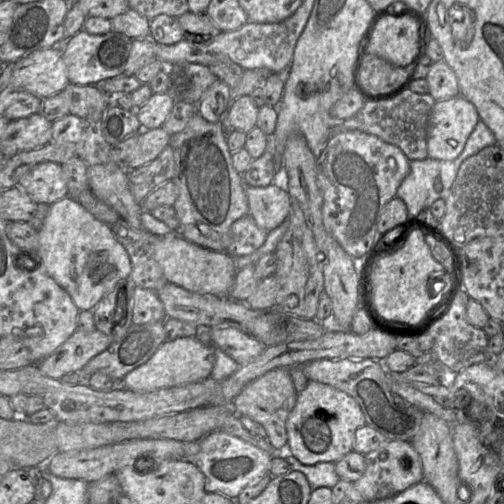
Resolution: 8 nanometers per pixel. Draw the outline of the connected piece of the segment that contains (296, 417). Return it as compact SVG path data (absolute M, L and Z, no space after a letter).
M309 381L305 389L297 394L295 406L287 417L285 451L304 465L336 463L353 451L355 432L365 425L363 411L353 397L330 385Z

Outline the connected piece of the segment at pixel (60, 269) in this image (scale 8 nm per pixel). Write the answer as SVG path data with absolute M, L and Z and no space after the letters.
M68 196L50 205L44 223L38 231L36 256L44 264L47 274L69 294L80 311L92 311L117 283L131 274L129 255L114 237L110 226L96 219L80 203Z

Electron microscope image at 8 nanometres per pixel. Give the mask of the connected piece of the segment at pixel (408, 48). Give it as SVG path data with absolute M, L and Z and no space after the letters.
M409 16L382 18L373 32L368 55L398 67L409 65L417 53L417 29L416 20Z

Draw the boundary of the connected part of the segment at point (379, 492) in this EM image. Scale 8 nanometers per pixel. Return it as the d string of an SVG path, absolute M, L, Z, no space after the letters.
M387 441L375 451L364 455L365 472L354 482L365 502L391 498L424 481L423 466L419 453L406 441Z

